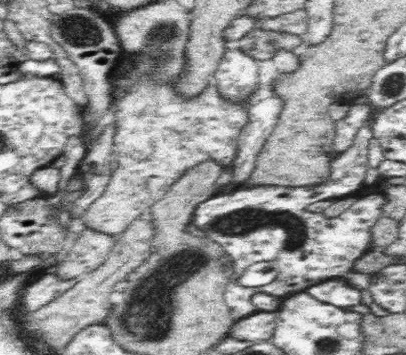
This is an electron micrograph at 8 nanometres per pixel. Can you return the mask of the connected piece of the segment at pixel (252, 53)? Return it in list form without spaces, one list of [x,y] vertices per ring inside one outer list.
[[[257,27],[238,40],[237,48],[241,53],[255,60],[270,60],[277,48],[288,48],[292,51],[300,43],[301,38],[299,37],[287,34],[283,34],[283,36],[282,34],[268,34]]]

